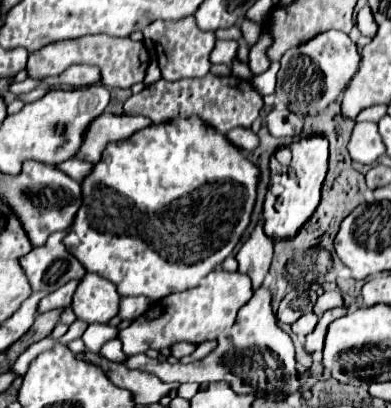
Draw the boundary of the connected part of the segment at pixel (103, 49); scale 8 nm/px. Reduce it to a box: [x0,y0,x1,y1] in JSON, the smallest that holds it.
[27,36,149,88]

